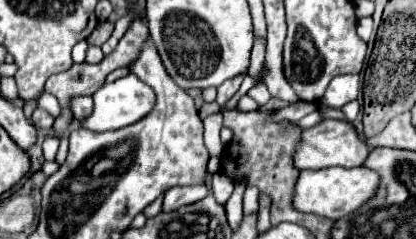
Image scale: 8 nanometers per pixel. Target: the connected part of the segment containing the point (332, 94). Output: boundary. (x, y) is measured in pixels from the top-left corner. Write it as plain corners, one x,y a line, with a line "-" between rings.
339,75
335,77
327,93
321,99
321,105
327,109
341,109
345,103
357,99
359,95
359,75

